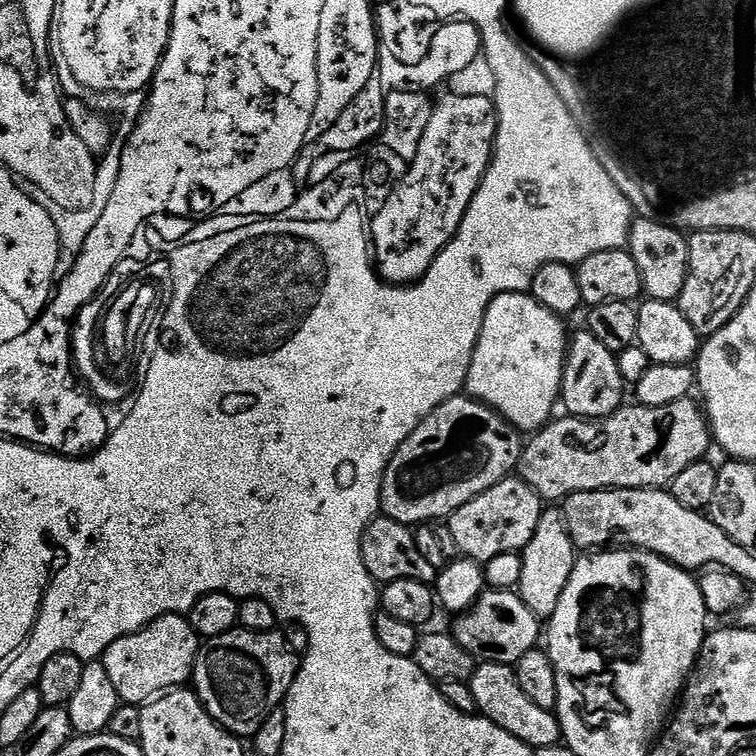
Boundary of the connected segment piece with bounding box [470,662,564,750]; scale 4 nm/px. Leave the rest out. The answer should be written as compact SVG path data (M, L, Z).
M477 663L476 672L470 681L470 687L474 694L476 712L485 716L490 722L502 726L502 730L514 734L514 738L518 738L529 748L533 750L545 748L563 741L562 726L555 711L542 710L542 706L536 705L525 694L522 686L518 686L515 667L507 664Z

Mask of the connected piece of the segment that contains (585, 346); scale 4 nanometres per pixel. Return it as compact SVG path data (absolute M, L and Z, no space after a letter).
M587 330L571 337L568 346L568 359L564 361L564 381L560 387L562 408L572 418L601 420L613 416L625 403L624 387L626 381L620 373L620 360L594 334Z

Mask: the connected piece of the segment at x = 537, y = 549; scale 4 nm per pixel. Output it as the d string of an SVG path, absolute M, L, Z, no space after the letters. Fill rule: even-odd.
M545 510L540 516L538 530L534 530L534 538L530 538L522 553L522 578L518 594L522 602L530 606L533 614L541 618L551 618L554 610L558 610L562 590L566 590L566 582L570 582L570 574L577 559L578 549L568 533L563 511Z

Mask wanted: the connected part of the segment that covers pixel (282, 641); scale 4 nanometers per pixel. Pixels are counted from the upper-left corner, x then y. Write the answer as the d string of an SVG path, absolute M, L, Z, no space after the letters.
M237 626L226 634L203 641L200 652L196 655L196 665L192 671L190 684L202 702L202 706L206 706L210 718L214 718L214 722L221 724L227 732L232 732L241 738L256 736L262 722L266 722L266 718L270 718L270 714L277 711L287 700L290 686L296 680L298 656L296 660L282 632L280 630L251 632Z

